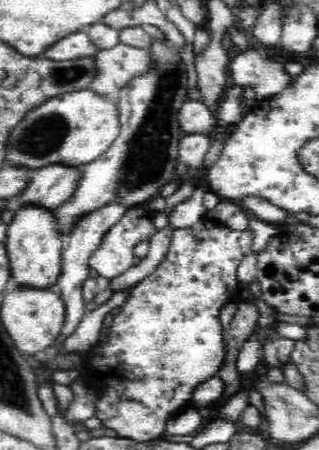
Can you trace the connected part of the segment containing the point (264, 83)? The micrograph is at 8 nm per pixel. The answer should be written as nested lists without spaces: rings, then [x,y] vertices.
[[[257,51],[236,55],[229,63],[227,72],[231,85],[250,87],[258,99],[279,93],[295,81],[283,64]]]

